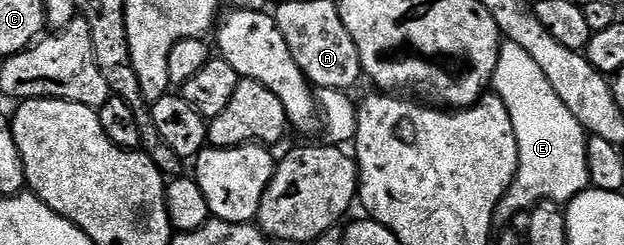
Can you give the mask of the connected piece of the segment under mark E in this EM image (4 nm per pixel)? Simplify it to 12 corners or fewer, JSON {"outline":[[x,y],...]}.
{"outline":[[520,44],[498,49],[518,171],[498,201],[510,224],[587,189],[586,130]]}

